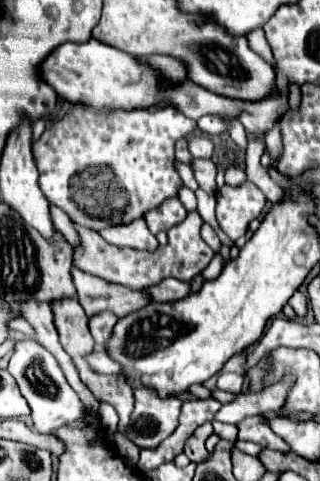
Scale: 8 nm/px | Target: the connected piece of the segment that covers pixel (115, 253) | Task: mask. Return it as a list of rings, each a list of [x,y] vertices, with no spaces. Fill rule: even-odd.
[[[199,212],[187,214],[185,222],[181,222],[179,226],[169,230],[169,242],[165,246],[159,246],[155,252],[111,246],[111,244],[103,242],[101,234],[97,234],[95,230],[87,230],[87,228],[75,224],[79,238],[81,238],[81,246],[79,246],[79,250],[75,250],[75,266],[79,266],[81,270],[87,270],[99,278],[105,278],[109,282],[123,284],[131,290],[141,290],[145,286],[159,284],[161,280],[165,280],[169,276],[183,280],[183,282],[191,282],[203,268],[207,268],[207,264],[215,256],[215,252],[203,242],[203,238],[199,234],[201,224],[203,224],[203,220],[201,220]]]

